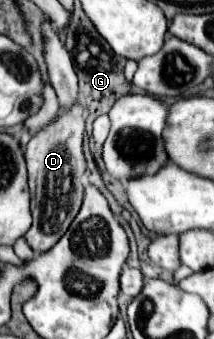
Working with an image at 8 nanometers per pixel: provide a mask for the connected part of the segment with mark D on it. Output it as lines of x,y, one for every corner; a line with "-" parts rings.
82,106
70,108
66,114
60,114
54,124
44,132
38,132
26,146
26,164
28,164
28,186
30,186
30,206
32,206
32,228
24,234
26,242
36,254
44,254
54,246
72,220
76,218
82,204
82,176
86,170
82,154
82,136
84,136
84,110

